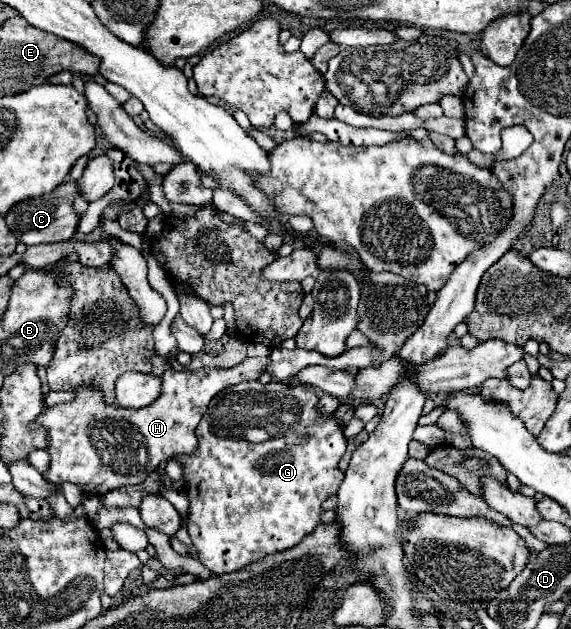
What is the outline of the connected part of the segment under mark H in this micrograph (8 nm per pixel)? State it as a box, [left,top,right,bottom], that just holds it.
[35,358,269,496]

